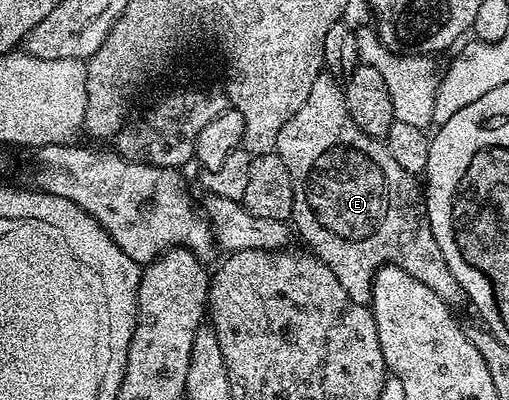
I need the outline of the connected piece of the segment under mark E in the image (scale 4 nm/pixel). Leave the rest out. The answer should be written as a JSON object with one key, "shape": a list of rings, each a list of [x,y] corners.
{"shape":[[[322,73],[316,78],[314,85],[310,85],[306,101],[302,101],[302,105],[289,117],[286,125],[282,125],[282,133],[278,133],[278,145],[275,154],[280,155],[286,169],[290,169],[290,181],[294,185],[294,205],[292,206],[291,222],[294,224],[295,234],[299,238],[301,235],[308,242],[307,250],[315,255],[317,259],[321,259],[330,269],[330,273],[334,273],[334,277],[338,277],[342,289],[346,289],[346,293],[350,293],[350,297],[355,303],[371,304],[372,278],[375,277],[378,268],[385,265],[401,267],[406,273],[410,273],[410,277],[422,281],[430,290],[438,293],[438,297],[442,297],[445,303],[449,305],[456,305],[459,299],[463,300],[465,298],[460,282],[456,280],[454,273],[450,273],[450,265],[446,265],[446,257],[442,253],[442,249],[438,249],[438,241],[434,241],[434,233],[430,229],[430,221],[428,220],[426,199],[422,194],[421,184],[420,187],[416,184],[419,183],[417,176],[406,173],[406,169],[402,169],[402,165],[398,165],[398,161],[394,161],[394,157],[390,157],[387,142],[362,133],[362,129],[358,129],[358,125],[354,125],[354,117],[350,117],[350,109],[346,105],[341,80],[327,73]]]}

